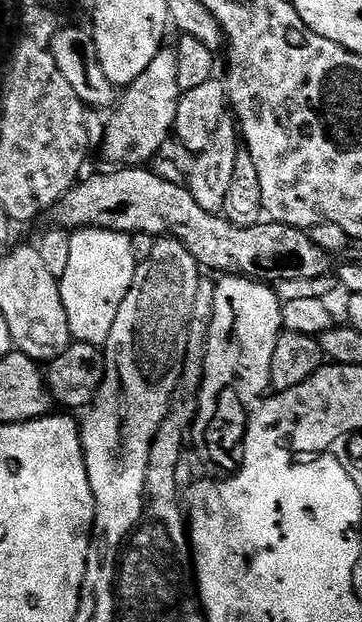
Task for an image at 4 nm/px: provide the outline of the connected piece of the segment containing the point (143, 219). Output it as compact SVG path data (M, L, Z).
M141 166L115 168L112 174L95 174L92 178L84 177L75 183L66 196L57 205L51 207L49 218L56 227L68 232L76 230L112 230L118 234L132 236L147 233L154 236L170 236L185 244L189 252L199 261L200 267L211 270L223 270L227 274L238 274L252 278L255 282L274 284L281 280L313 280L330 275L332 255L326 254L317 244L313 244L310 233L295 226L286 226L280 222L264 220L255 226L234 226L219 214L210 214L193 200L186 185L170 182L155 173L154 169Z

